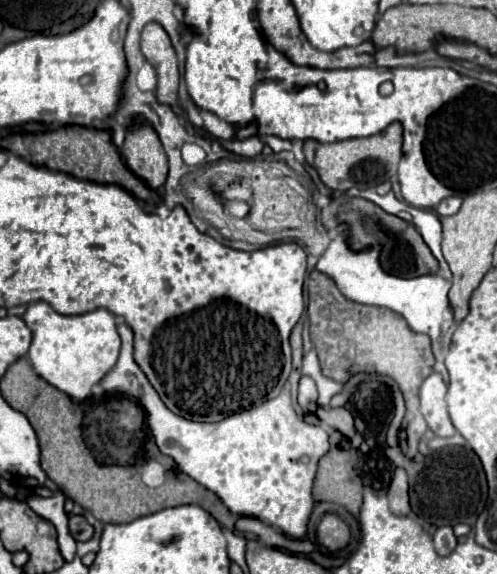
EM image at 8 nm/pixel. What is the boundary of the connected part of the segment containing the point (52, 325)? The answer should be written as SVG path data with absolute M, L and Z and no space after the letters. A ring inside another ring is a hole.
M34 302L24 314L24 322L32 330L32 346L26 357L34 370L54 388L62 390L76 402L92 396L92 386L112 370L120 352L120 336L114 316L104 310L92 310L80 316L64 316L46 302Z

